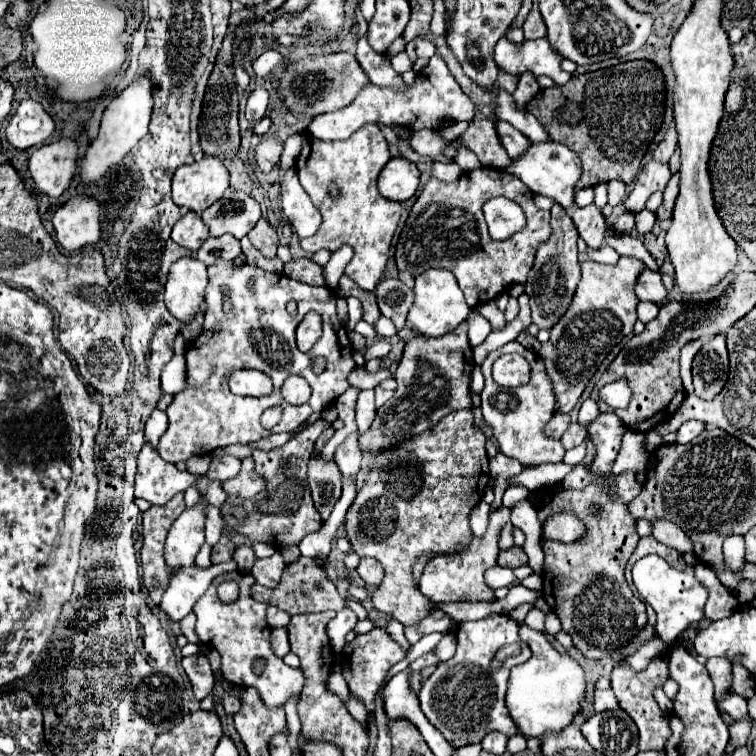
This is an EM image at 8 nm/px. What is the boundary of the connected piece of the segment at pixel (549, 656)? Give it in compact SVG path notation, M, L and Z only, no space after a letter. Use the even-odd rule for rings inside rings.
M520 624L518 634L520 634L520 640L524 640L530 646L532 658L510 670L508 690L506 690L506 708L518 726L518 734L526 738L528 736L542 738L546 732L558 734L568 724L572 724L572 720L576 718L576 712L582 710L582 700L586 698L584 670L568 654L558 654L554 646L546 640L546 634L526 624Z

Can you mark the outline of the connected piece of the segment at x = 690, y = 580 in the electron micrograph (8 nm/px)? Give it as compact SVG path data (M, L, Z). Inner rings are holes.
M650 554L640 558L632 568L634 586L640 596L654 608L658 622L656 634L664 640L664 644L672 644L680 632L684 632L690 624L696 624L704 616L706 590L696 582L692 566L686 566L682 572L674 570L664 558Z

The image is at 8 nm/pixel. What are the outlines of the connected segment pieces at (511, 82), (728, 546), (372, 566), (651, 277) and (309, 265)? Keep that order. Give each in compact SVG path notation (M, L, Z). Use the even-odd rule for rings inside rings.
M500 72L498 78L496 78L496 88L502 88L502 90L506 90L508 94L512 94L512 92L516 90L516 82L518 82L516 76L508 76L506 72Z
M730 536L724 542L724 558L726 566L732 570L742 568L744 562L744 538L742 536Z
M362 558L356 572L366 584L372 584L372 586L378 586L382 582L382 576L384 576L380 562L374 558Z
M644 270L636 282L636 296L640 300L648 300L654 304L664 304L668 300L668 290L662 284L662 276L660 272L652 272L652 270Z
M298 258L298 260L290 260L288 264L284 264L284 274L292 280L304 282L304 284L312 284L312 286L326 286L326 274L324 274L324 266L312 262L310 258Z

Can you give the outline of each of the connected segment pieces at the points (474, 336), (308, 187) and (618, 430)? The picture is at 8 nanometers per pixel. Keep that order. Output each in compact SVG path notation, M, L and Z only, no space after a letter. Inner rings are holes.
M470 308L470 314L468 314L468 338L470 338L470 344L472 346L478 346L486 340L486 336L490 334L490 322L476 310L476 308Z
M364 124L348 140L342 142L320 142L312 138L312 134L306 128L300 132L300 136L302 136L302 152L296 162L296 172L312 204L322 212L320 230L316 232L316 236L300 240L300 248L314 254L322 248L334 252L342 244L350 244L354 248L354 258L350 260L346 272L360 288L374 290L386 270L390 242L402 214L402 204L384 198L376 186L378 174L390 160L384 132L380 130L378 124ZM330 184L336 184L340 190L336 198L330 196L328 192Z
M610 412L598 414L598 418L586 424L584 428L588 432L588 438L596 446L596 458L592 462L592 468L596 468L596 472L610 472L620 448L622 434L626 430L624 424L620 424L620 418Z

